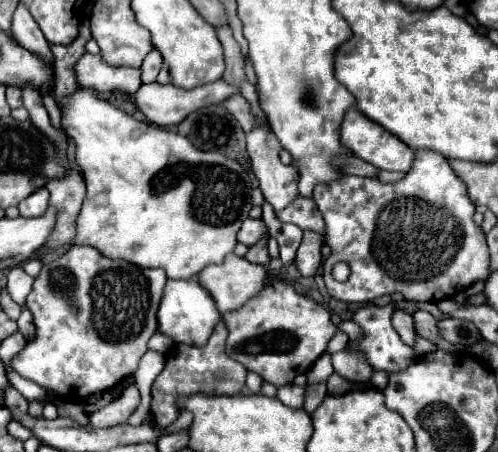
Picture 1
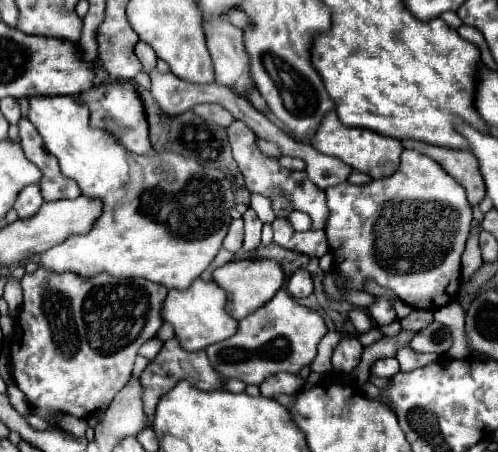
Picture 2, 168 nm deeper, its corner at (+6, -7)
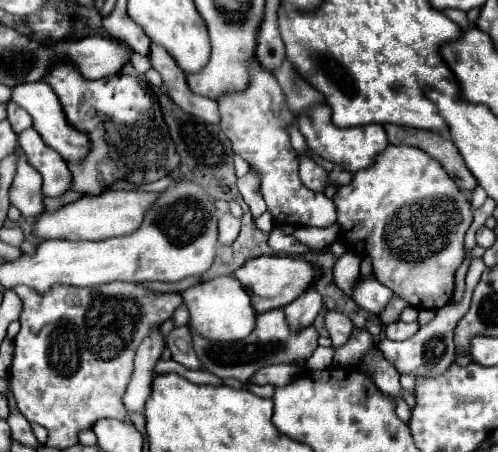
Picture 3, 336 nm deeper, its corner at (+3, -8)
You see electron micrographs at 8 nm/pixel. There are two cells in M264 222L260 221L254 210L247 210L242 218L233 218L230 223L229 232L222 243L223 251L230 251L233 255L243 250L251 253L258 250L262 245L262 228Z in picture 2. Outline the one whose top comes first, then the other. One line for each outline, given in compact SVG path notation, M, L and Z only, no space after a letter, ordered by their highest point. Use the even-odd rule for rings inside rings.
M247 210L243 213L244 221L244 242L242 250L244 253L251 253L258 250L262 245L262 228L264 222L260 221L254 210Z
M233 218L230 223L229 232L222 243L223 251L230 251L229 254L233 255L242 250L244 242L244 221L242 218Z

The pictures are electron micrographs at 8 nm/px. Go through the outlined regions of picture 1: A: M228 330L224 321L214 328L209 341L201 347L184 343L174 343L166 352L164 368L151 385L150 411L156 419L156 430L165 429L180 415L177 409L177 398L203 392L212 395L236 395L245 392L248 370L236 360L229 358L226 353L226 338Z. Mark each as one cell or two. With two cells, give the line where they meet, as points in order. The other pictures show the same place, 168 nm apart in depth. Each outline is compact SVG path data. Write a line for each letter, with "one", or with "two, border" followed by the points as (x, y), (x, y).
A: one

